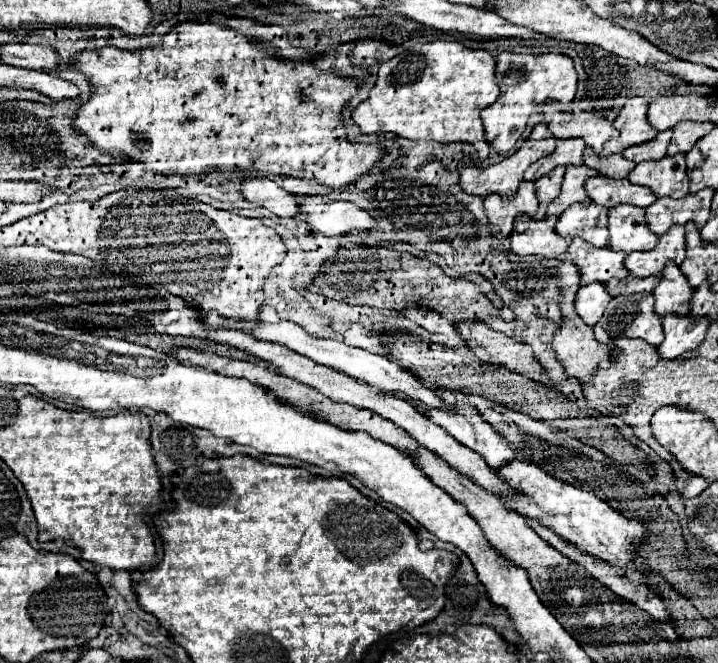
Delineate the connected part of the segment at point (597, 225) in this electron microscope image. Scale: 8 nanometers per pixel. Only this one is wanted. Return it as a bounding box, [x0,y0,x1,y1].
[556,203,608,247]

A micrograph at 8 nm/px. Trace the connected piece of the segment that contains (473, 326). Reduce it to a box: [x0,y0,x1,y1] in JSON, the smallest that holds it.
[458,321,546,383]

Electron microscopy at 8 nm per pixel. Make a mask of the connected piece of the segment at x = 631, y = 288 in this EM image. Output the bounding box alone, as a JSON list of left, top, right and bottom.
[606,275,660,297]

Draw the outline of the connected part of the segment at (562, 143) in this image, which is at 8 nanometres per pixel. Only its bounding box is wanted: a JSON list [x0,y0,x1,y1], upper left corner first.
[524,137,586,181]

